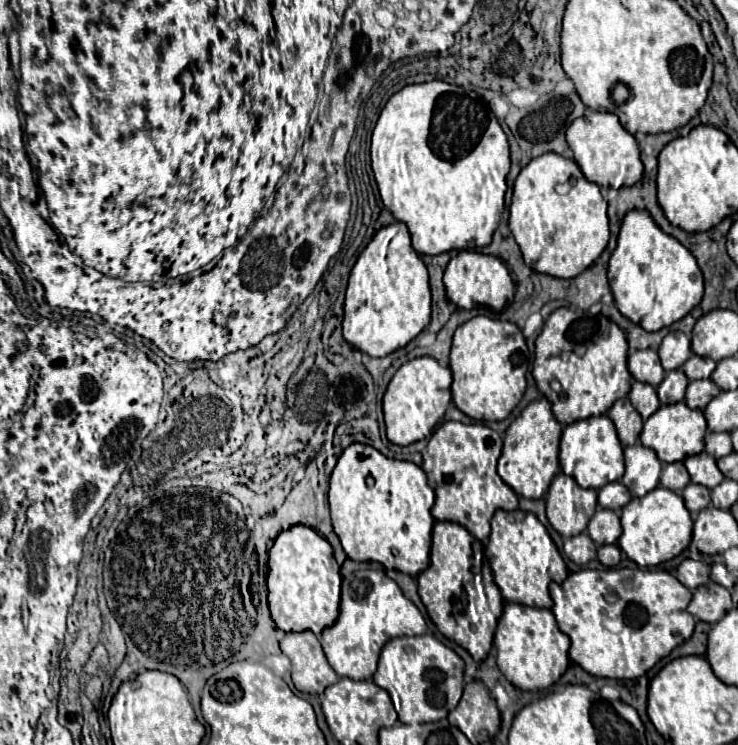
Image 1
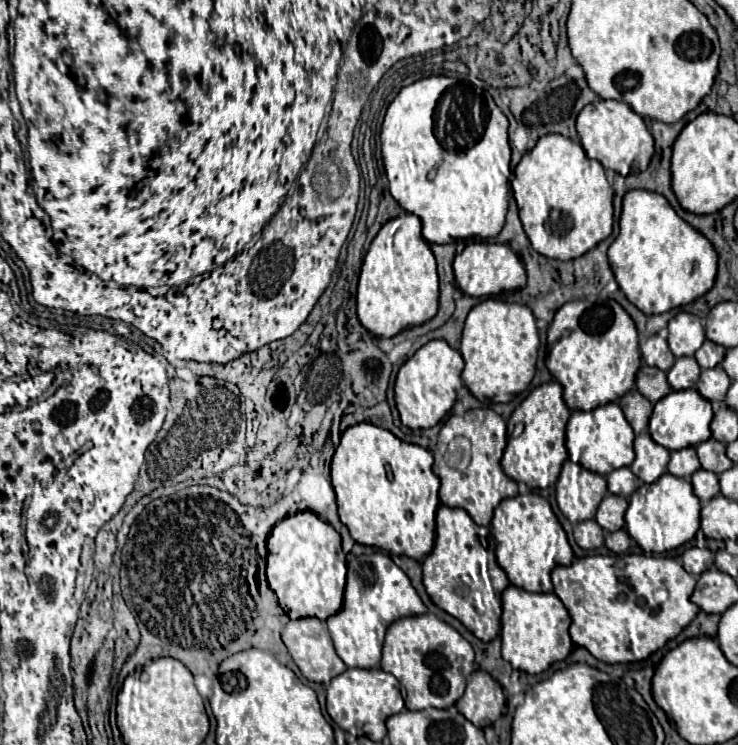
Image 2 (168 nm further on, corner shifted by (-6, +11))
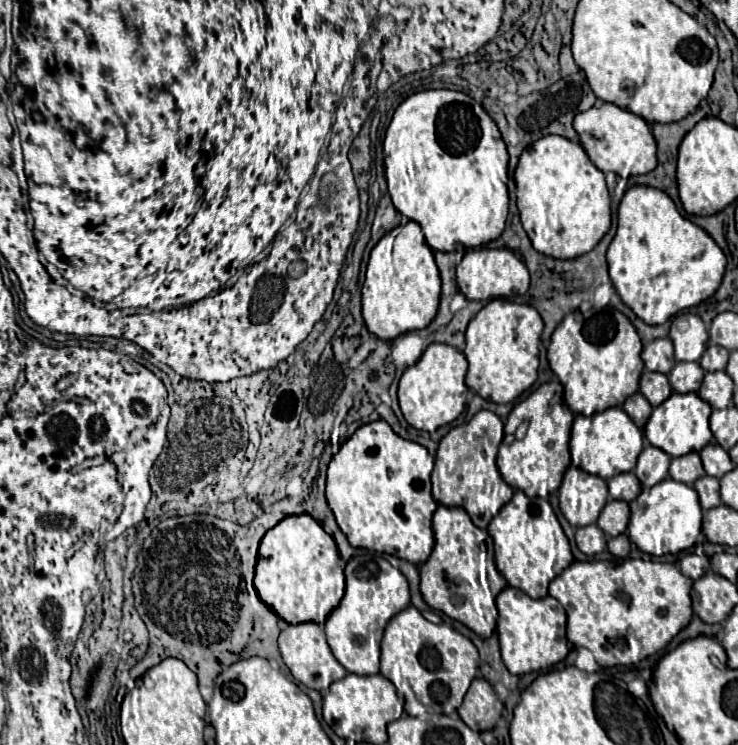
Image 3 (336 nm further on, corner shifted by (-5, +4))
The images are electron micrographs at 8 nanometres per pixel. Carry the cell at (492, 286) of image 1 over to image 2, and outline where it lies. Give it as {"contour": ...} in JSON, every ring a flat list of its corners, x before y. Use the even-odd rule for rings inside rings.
{"contour":[[472,242,454,258,454,274,458,288,474,298,498,296,506,290,516,290,526,284,526,272,520,258,510,250,508,244]]}

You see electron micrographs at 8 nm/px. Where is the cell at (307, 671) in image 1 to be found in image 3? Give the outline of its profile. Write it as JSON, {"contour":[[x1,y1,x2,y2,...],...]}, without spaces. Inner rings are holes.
{"contour":[[299,623,299,625,289,625,285,631,279,635,279,651,283,655,285,665,289,667,291,675,303,683,309,689,317,691,327,691,333,681,339,681,345,677,345,667,333,657,327,641,325,641,325,631,317,623]]}

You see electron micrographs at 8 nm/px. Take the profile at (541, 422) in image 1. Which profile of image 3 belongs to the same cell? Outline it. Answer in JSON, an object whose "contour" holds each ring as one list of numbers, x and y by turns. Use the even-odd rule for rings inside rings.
{"contour":[[559,381,543,383,527,399,513,407,505,423,505,433,515,433,521,423,527,423,527,433,523,439,515,439,509,445,499,447,497,467,507,485,529,497,549,497,555,489,559,489,563,473,571,465,569,433,573,417,573,411,563,399,563,385]]}

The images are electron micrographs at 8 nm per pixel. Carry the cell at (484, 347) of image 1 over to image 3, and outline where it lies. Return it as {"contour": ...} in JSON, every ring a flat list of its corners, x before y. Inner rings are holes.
{"contour":[[503,299,487,303,467,327,465,357,469,361,467,387,483,399,495,403,511,403,537,381,539,367,539,339,543,319,531,305,519,305]]}

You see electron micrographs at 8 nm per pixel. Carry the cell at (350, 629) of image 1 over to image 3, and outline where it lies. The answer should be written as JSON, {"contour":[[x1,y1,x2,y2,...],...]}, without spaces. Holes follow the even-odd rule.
{"contour":[[355,549,357,557,351,557,345,567,345,595,341,607,337,607,327,623,325,635,335,659,355,675,375,675,379,673,379,643,387,621,409,607,409,585,399,569,395,569,387,559,375,557,367,549]]}

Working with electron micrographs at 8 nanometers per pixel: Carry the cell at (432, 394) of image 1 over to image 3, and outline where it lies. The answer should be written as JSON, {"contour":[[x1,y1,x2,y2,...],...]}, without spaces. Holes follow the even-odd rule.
{"contour":[[431,343,421,359,405,369,399,381,399,405,407,423,421,431,435,431,455,421,465,409,465,373,467,359,459,349,447,343]]}

